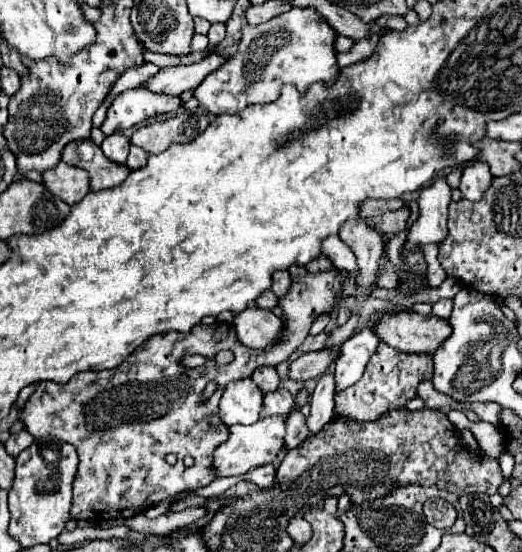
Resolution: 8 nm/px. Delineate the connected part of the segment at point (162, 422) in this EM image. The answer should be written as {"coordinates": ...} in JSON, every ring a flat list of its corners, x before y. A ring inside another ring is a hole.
{"coordinates":[[335,271,327,273,307,273,301,279,293,279,291,291,279,299,279,305,285,313,285,335,279,341,279,345,273,345,269,349,247,349,243,343,239,343,235,327,229,323,215,323,215,325,195,325,191,333,165,333,155,335,147,339,123,365,115,369,105,369,105,371,83,371,75,373,71,381,67,383,55,383,55,381,45,381,39,383,37,391,29,397,23,409,19,409,19,419,25,423,25,429,33,433,33,437,55,437,61,441,69,441,77,453,79,453,79,469,73,481,73,505,71,505,71,519,75,521,89,521,93,525,107,523,113,519,125,519,133,517,137,513,143,513,145,509,157,505,163,499,173,497,175,493,181,491,193,491,207,487,213,479,215,473,211,473,211,453,227,441,229,429,223,425,219,417,219,397,223,395,223,389,229,381,245,379,251,377,251,373,261,367,261,365,277,365,285,361,309,335,309,329,313,321,327,311,333,311,341,301,337,295,341,293,341,281,343,281,345,271,339,275],[219,349,231,349,235,353,235,359,231,365,225,365,221,369,215,367,213,355],[185,355,207,355,211,361,205,363,203,367,187,369,181,359],[209,381,217,383,217,391,213,397,203,401,203,389],[175,453,177,463,167,465,165,455],[191,455,195,459,193,467,183,465,183,457]]}

